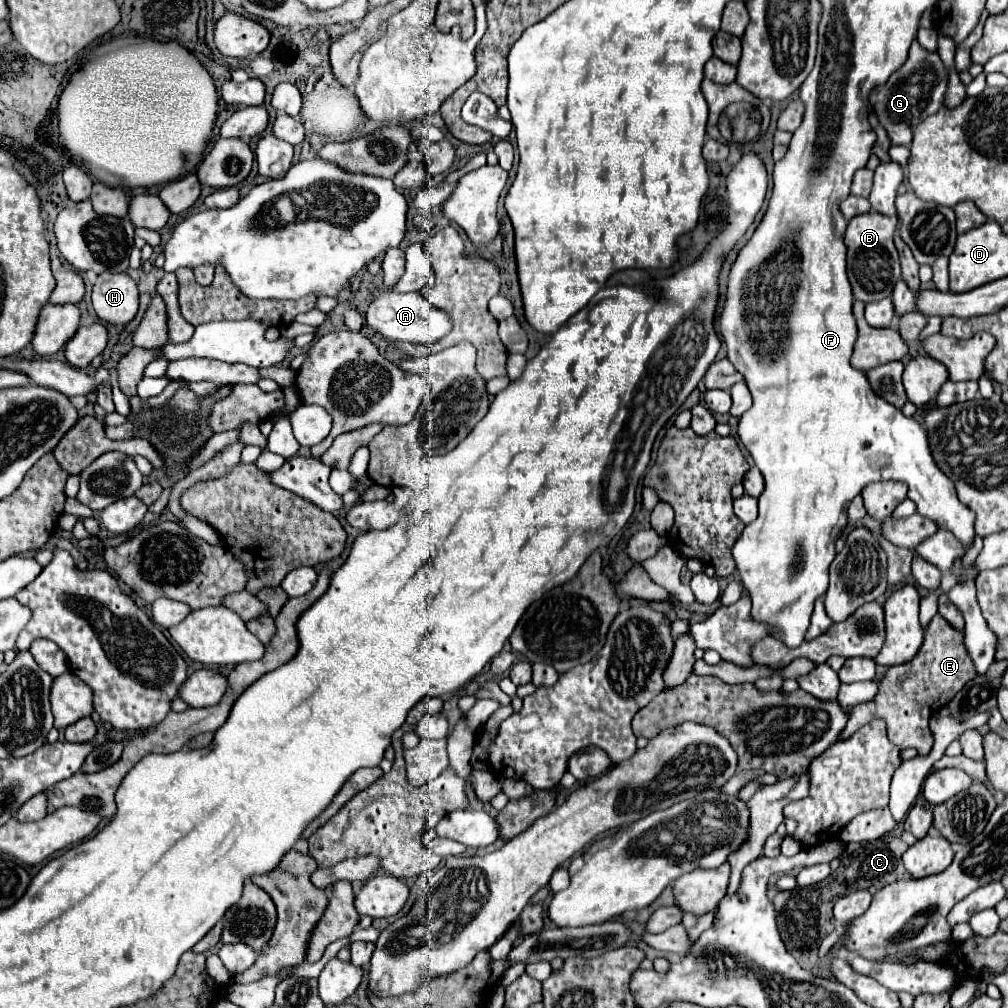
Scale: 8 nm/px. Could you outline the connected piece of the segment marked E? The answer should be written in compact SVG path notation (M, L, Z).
M935 615L925 629L925 639L917 655L903 665L889 667L885 677L879 681L879 693L867 701L853 707L847 727L841 737L849 739L857 729L873 719L887 721L889 739L899 747L915 747L918 755L925 756L933 747L933 735L929 731L929 717L947 705L967 681L975 679L977 671L973 667L971 655L963 643L963 631L957 631L941 615Z

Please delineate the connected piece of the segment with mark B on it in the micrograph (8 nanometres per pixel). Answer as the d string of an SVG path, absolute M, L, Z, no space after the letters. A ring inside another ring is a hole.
M877 211L857 215L847 225L847 231L845 231L847 275L851 281L855 299L859 299L863 303L891 297L891 291L893 291L891 285L895 285L895 281L901 277L899 253L897 253L895 243L893 243L895 227L897 227L897 217L887 217L887 215L881 215Z

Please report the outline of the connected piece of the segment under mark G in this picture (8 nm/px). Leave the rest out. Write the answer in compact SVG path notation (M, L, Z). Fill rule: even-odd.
M913 41L905 65L899 71L895 71L895 75L891 75L889 81L873 93L875 115L881 121L881 125L887 129L893 145L911 143L913 135L909 135L909 129L917 127L927 115L943 107L945 89L947 89L947 71L939 55L925 51L917 41Z

